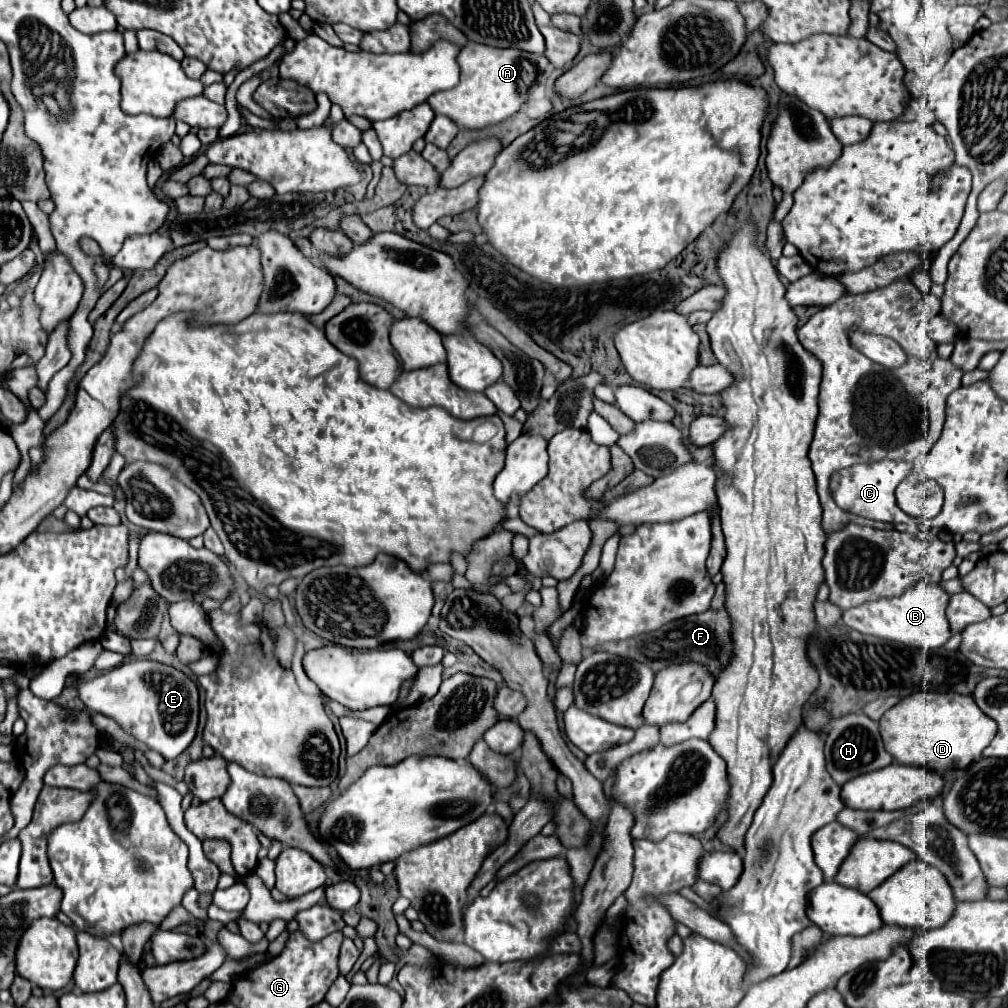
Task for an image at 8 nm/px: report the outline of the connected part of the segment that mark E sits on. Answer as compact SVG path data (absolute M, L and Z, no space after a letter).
M129 660L97 678L83 680L81 676L77 676L67 678L65 682L79 682L79 698L91 712L101 712L113 718L125 732L133 734L139 742L145 742L151 750L161 752L167 760L177 758L195 738L199 722L199 690L187 674L183 674L173 666L155 660Z

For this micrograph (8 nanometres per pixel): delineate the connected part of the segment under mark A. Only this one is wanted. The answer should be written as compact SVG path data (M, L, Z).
M469 42L457 56L461 80L455 88L433 94L427 102L435 114L451 118L457 126L469 130L487 128L515 116L529 100L531 88L537 84L539 74L547 68L547 58L517 48L491 48Z

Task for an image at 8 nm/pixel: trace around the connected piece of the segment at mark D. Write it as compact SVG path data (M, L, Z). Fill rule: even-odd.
M915 692L881 716L879 732L885 750L899 764L943 772L965 770L979 760L983 748L993 740L997 726L979 710L973 696L957 692Z

